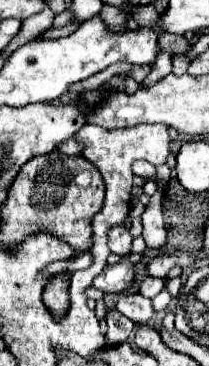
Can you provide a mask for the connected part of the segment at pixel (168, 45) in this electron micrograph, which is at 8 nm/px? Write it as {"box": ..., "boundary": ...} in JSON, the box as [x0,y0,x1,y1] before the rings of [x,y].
{"box":[159,36,193,56],"boundary":[[[159,36],[159,46],[171,56],[185,56],[193,48],[185,36]]]}

